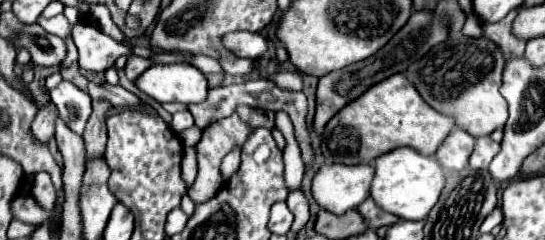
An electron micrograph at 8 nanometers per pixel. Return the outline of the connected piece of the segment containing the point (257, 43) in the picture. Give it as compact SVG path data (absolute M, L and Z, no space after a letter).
M237 31L225 35L225 47L235 53L237 57L245 59L259 59L267 51L267 39L259 33L249 31Z

